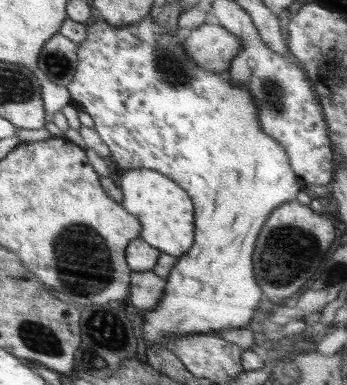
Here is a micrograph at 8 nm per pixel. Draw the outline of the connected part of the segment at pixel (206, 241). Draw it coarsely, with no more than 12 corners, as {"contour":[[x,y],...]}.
{"contour":[[89,24],[70,98],[194,206],[138,335],[248,326],[287,149],[187,32]]}

